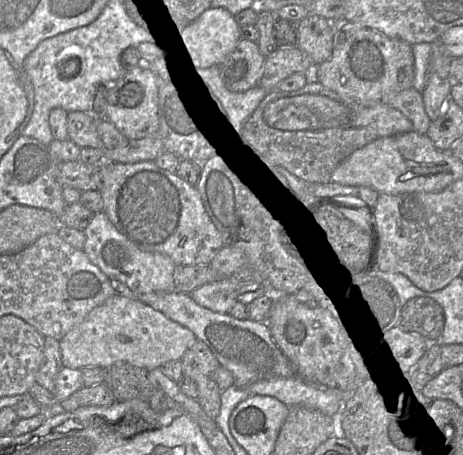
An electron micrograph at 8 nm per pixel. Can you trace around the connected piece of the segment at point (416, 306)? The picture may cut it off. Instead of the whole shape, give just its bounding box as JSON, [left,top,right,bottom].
[399,297,445,343]

